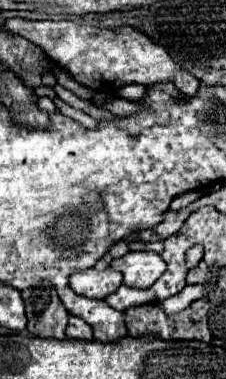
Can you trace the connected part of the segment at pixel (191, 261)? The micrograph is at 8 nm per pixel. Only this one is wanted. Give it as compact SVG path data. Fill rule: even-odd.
M199 244L194 245L186 251L186 266L190 270L197 266L204 255L203 247Z

